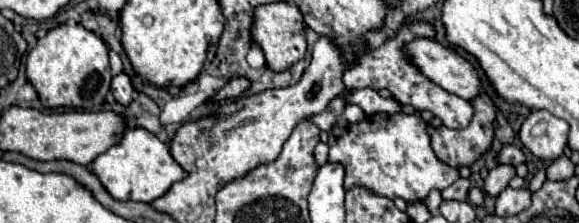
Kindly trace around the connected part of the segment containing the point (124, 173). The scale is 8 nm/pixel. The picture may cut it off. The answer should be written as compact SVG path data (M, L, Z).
M127 128L115 146L93 160L91 172L101 180L101 184L113 198L135 202L153 202L155 198L165 194L173 182L185 176L185 170L181 170L181 166L177 166L177 162L169 154L167 144L163 144L145 128Z

